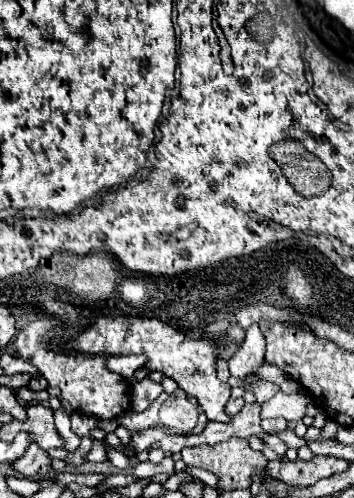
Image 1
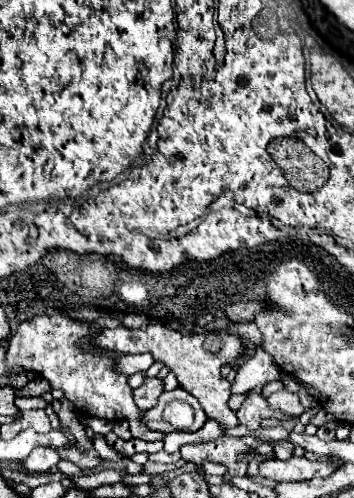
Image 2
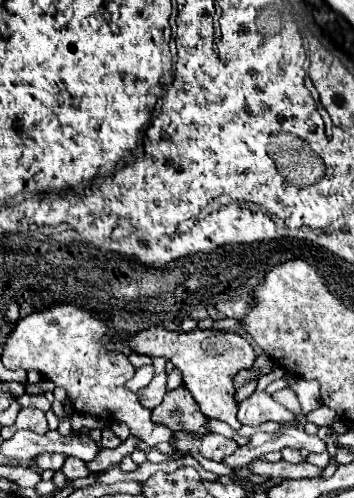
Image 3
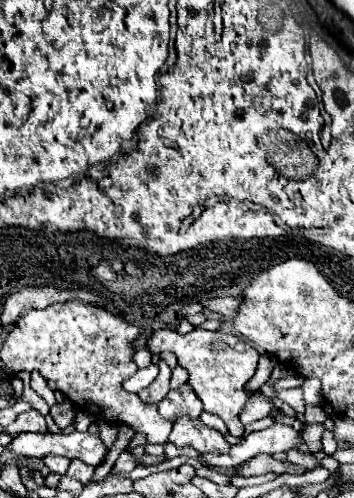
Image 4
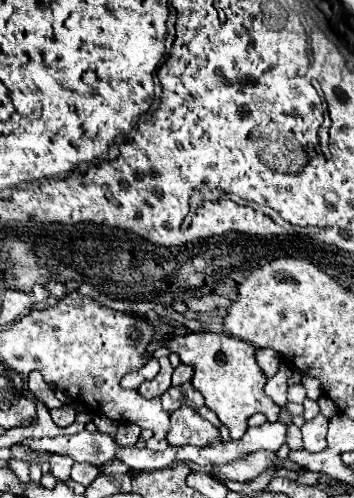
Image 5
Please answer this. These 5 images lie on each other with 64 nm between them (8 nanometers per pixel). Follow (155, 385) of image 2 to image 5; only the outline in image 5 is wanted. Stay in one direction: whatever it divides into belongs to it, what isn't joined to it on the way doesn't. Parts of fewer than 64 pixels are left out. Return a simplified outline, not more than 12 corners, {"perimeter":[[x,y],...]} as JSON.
{"perimeter":[[160,358],[160,372],[138,386],[144,398],[158,398],[170,388],[168,358]]}

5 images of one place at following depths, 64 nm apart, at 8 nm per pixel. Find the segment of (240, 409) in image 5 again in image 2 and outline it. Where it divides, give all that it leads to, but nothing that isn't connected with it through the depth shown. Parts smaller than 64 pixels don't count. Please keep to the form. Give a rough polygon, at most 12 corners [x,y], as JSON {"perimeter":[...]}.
{"perimeter":[[102,330],[96,346],[152,354],[208,418],[238,426],[222,366],[246,356],[226,330]]}

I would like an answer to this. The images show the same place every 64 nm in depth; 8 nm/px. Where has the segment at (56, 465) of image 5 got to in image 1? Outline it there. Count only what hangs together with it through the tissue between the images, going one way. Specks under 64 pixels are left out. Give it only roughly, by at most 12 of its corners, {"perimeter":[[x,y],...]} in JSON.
{"perimeter":[[36,444],[14,462],[24,478],[36,478],[52,458]]}

